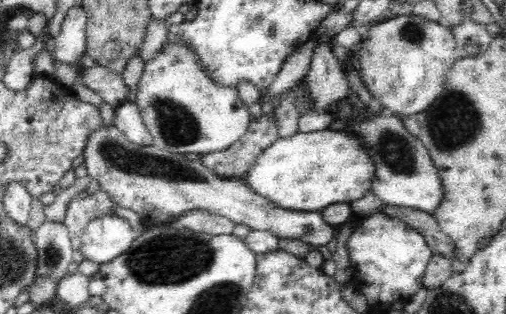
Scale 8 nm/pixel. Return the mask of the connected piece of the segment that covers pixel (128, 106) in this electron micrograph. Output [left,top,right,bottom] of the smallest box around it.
[113,101,153,146]

